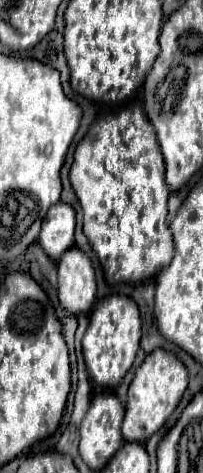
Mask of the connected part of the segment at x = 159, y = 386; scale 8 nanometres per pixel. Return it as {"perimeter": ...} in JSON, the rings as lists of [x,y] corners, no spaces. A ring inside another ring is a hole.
{"perimeter":[[[155,349],[153,353],[149,353],[145,357],[143,365],[137,369],[137,373],[135,373],[135,377],[129,385],[127,413],[125,413],[123,427],[121,427],[125,441],[145,443],[169,419],[169,415],[177,407],[185,389],[187,389],[187,369],[185,369],[185,365],[175,355],[171,355],[163,349]]]}

